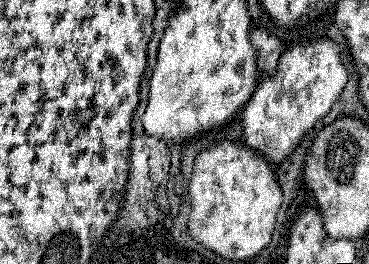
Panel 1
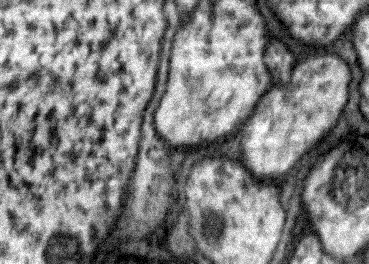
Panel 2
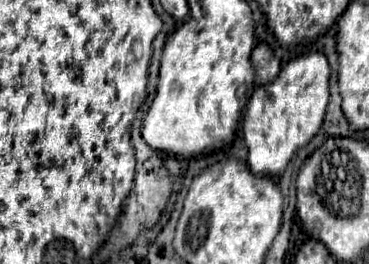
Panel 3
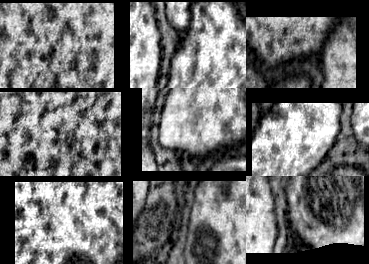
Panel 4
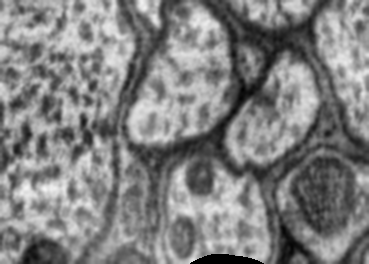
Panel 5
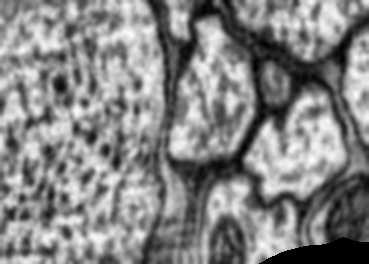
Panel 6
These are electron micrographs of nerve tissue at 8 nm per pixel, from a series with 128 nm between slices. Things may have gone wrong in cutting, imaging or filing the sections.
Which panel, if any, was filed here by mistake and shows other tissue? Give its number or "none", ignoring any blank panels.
none

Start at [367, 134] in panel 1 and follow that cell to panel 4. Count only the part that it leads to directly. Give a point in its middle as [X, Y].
[338, 200]

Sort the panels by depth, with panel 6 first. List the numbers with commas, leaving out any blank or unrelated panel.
6, 5, 4, 3, 2, 1

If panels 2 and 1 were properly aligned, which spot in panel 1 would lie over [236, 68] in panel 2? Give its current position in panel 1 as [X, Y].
[222, 67]

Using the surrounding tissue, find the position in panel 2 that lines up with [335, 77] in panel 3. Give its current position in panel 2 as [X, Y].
[347, 78]

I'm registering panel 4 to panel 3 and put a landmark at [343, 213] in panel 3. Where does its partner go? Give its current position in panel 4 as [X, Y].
[338, 205]

